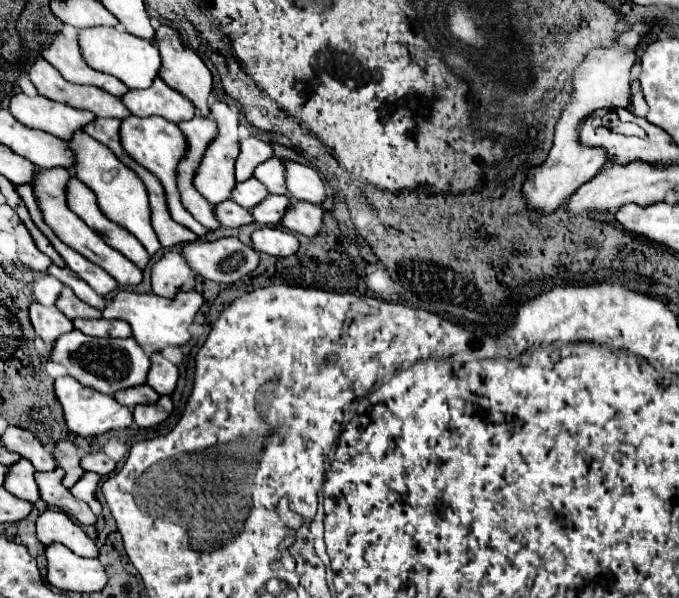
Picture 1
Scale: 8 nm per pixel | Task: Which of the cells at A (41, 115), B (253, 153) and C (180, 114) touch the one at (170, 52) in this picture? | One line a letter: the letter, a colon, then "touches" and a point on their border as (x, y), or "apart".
A: apart
B: apart
C: touches (178, 91)

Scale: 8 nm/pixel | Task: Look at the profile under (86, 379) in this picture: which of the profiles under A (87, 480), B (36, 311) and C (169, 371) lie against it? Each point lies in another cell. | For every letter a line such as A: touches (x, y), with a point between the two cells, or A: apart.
A: apart
B: touches (57, 337)
C: touches (148, 370)

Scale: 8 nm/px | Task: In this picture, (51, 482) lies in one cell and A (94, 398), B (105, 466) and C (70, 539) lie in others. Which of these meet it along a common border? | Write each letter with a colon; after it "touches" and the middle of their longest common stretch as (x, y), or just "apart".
A: apart
B: apart
C: touches (71, 516)

